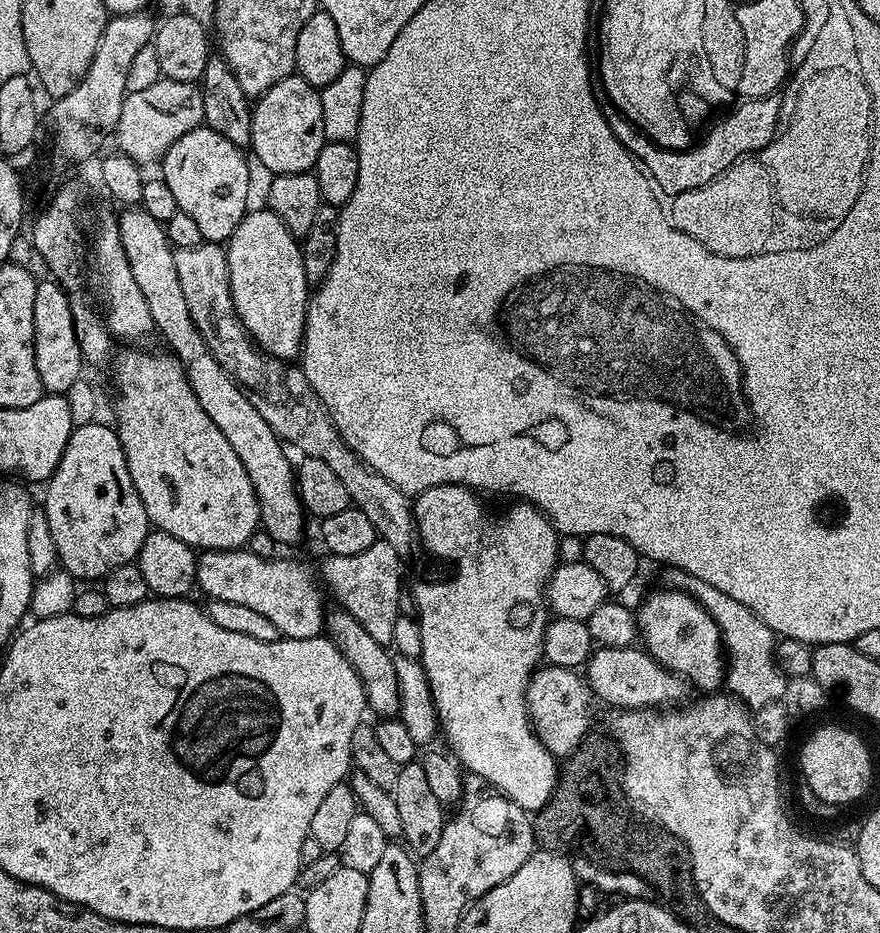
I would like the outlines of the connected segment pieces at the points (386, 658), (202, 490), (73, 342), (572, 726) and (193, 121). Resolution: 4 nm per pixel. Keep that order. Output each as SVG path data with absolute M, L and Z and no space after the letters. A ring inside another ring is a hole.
M333 607L333 612L325 611L322 616L322 628L328 639L342 650L346 662L354 666L358 678L364 687L364 698L369 709L372 708L380 718L392 718L399 713L399 684L394 670L393 653L385 645L374 642L370 634L366 634L366 626L358 622L345 608Z
M140 346L126 348L128 349L117 358L116 365L112 368L112 380L116 383L117 390L120 391L120 401L116 404L115 429L120 436L122 450L126 454L126 466L130 470L134 490L138 490L138 494L142 498L142 506L146 506L149 525L166 534L174 534L174 538L182 538L182 542L193 545L200 550L230 552L243 549L247 545L244 543L260 528L260 511L258 510L256 491L250 482L250 474L246 474L242 462L238 462L238 454L234 454L234 446L230 446L230 442L226 442L222 430L218 430L218 426L214 426L214 422L210 422L210 414L206 414L206 410L202 410L202 402L198 402L198 398L194 398L194 390L190 390L190 382L185 378L184 368L180 365L180 359L177 356L168 350L143 352L140 349L143 347Z
M41 279L37 283L33 308L33 342L34 363L38 378L41 379L43 391L48 394L67 394L74 382L82 379L80 371L86 368L84 356L78 346L72 317L72 301L69 293L64 291L55 279Z
M541 666L532 674L528 692L524 695L528 703L528 718L536 737L557 758L567 758L578 751L582 741L589 735L592 724L594 697L587 679L579 671L555 666Z
M161 77L149 89L129 92L124 97L119 125L115 130L117 149L121 155L128 156L136 163L157 163L178 138L201 127L203 121L203 91L196 84L174 82L173 79Z

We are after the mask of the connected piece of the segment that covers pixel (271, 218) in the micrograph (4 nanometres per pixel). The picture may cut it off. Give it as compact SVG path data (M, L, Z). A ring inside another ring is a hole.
M252 210L238 222L234 234L226 241L226 251L230 294L242 326L269 356L285 362L295 361L304 346L304 323L310 299L310 285L306 270L302 270L297 237L290 234L278 214Z

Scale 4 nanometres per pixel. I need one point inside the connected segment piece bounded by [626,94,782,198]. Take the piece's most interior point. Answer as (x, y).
(750, 127)

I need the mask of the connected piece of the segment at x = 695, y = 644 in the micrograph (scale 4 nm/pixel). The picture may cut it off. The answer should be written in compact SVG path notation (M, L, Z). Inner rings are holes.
M659 590L652 592L638 607L638 636L643 647L663 668L669 668L689 685L701 688L701 693L712 694L725 683L726 651L714 618L694 597L681 591Z

